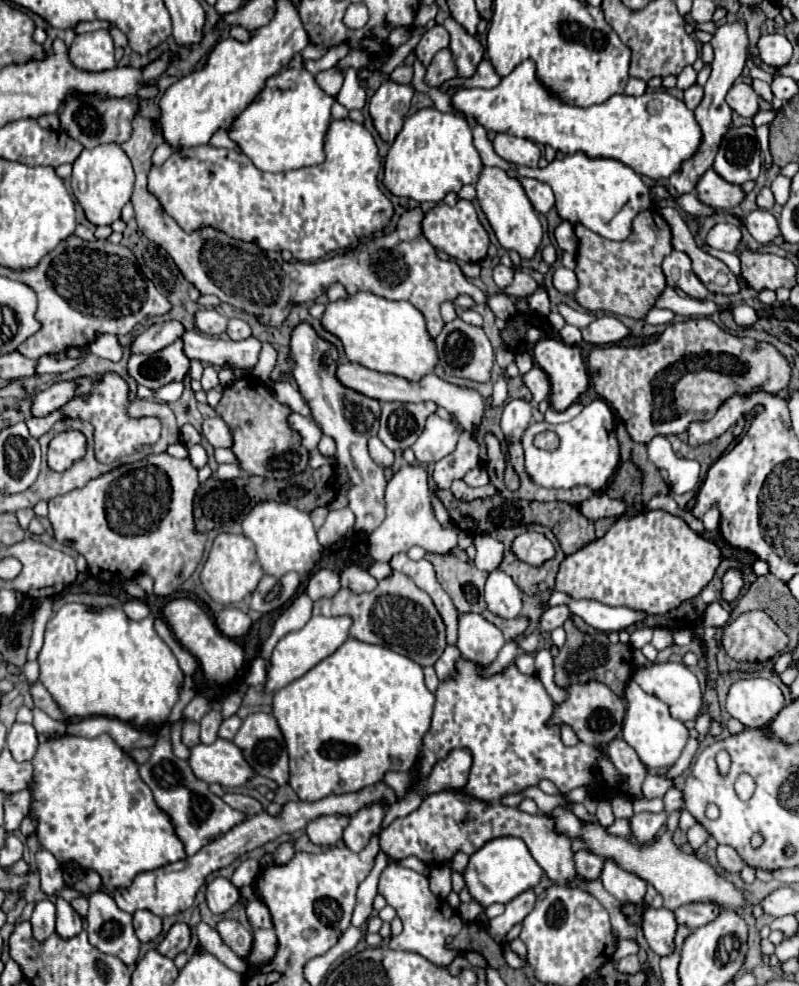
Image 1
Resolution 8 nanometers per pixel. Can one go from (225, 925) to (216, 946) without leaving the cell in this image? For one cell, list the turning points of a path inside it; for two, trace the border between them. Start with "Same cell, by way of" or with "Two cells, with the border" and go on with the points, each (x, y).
Two cells, with the border (215, 927), (216, 930), (220, 933), (222, 940), (238, 956), (240, 956), (240, 958), (247, 960)

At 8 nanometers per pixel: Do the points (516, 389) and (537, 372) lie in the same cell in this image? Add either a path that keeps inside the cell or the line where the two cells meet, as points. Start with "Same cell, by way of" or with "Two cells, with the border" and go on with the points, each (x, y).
Two cells, with the border (521, 377), (522, 382), (524, 382), (526, 388), (530, 390), (531, 395), (533, 396), (532, 402)

